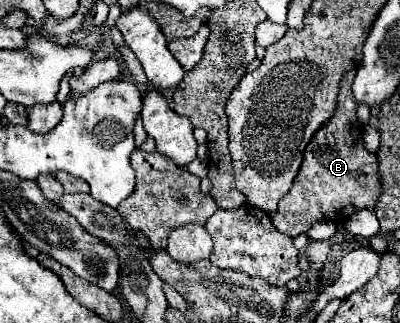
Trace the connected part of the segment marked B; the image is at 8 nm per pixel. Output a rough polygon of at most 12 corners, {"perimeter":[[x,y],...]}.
{"perimeter":[[351,92],[305,148],[273,226],[343,224],[381,194]]}

